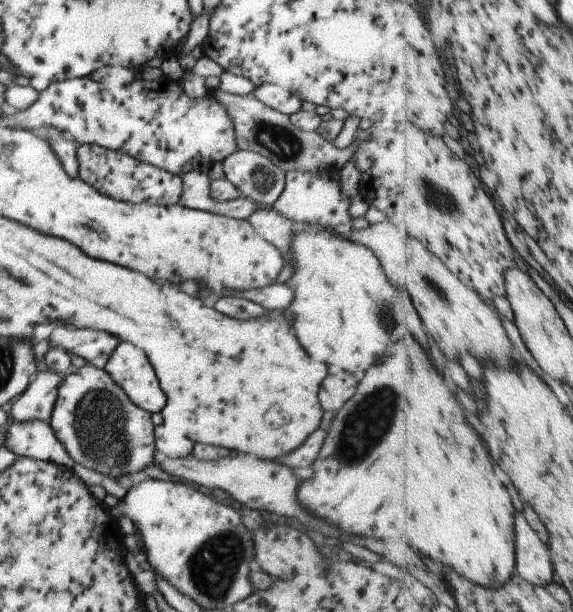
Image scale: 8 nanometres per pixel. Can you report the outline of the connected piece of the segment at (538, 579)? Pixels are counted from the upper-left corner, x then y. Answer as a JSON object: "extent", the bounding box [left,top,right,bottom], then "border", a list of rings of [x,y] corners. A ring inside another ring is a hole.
{"extent":[515,511,555,586],"border":[[[521,511],[515,512],[515,551],[517,551],[517,573],[529,583],[537,586],[549,585],[555,577],[553,563],[545,541],[525,521]]]}

